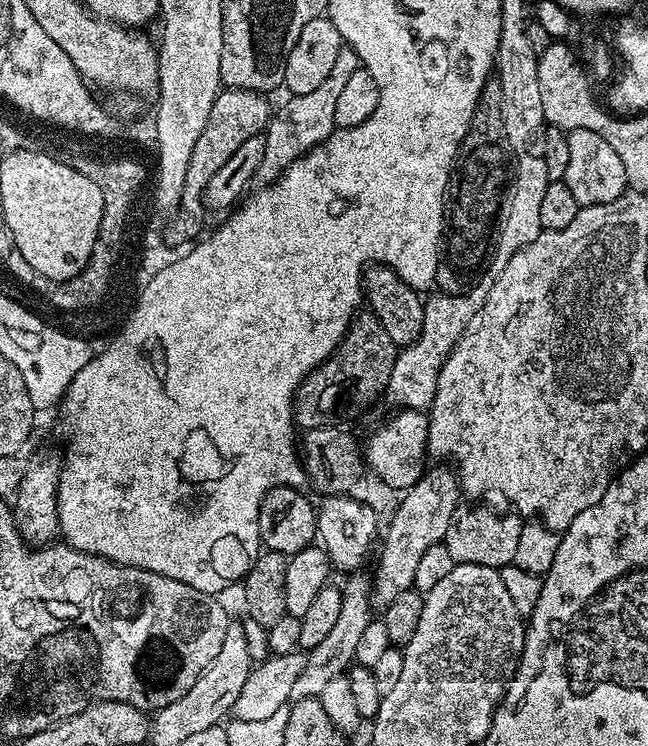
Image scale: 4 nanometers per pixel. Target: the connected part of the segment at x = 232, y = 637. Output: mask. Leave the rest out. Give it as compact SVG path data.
M233 631L222 642L222 650L218 650L218 658L210 662L210 666L174 702L170 702L165 708L159 709L160 724L164 728L184 728L183 730L195 730L198 728L214 728L221 723L225 715L231 713L238 694L242 694L242 686L246 686L246 678L252 673L254 659L248 649L248 636L244 632Z

